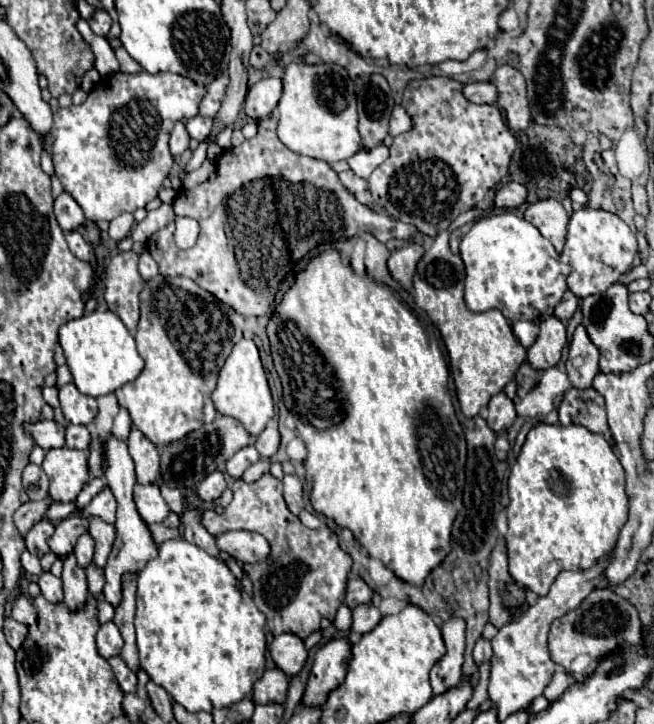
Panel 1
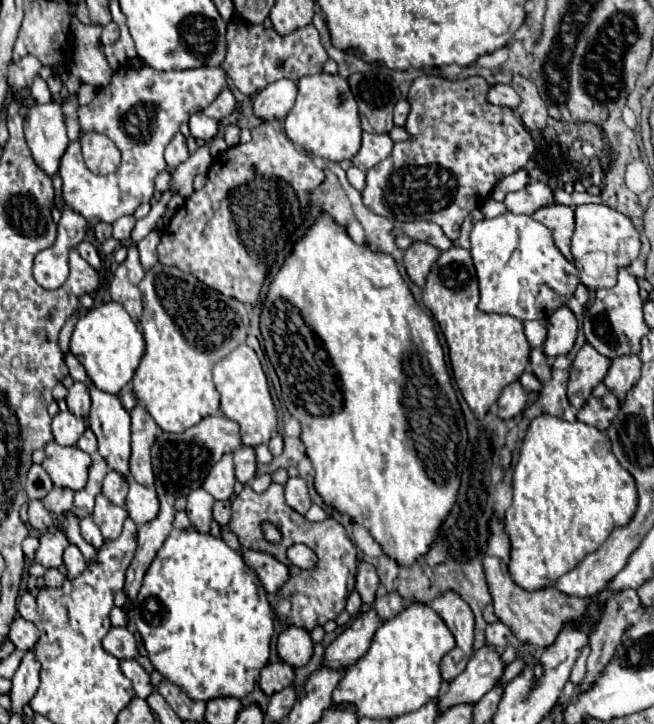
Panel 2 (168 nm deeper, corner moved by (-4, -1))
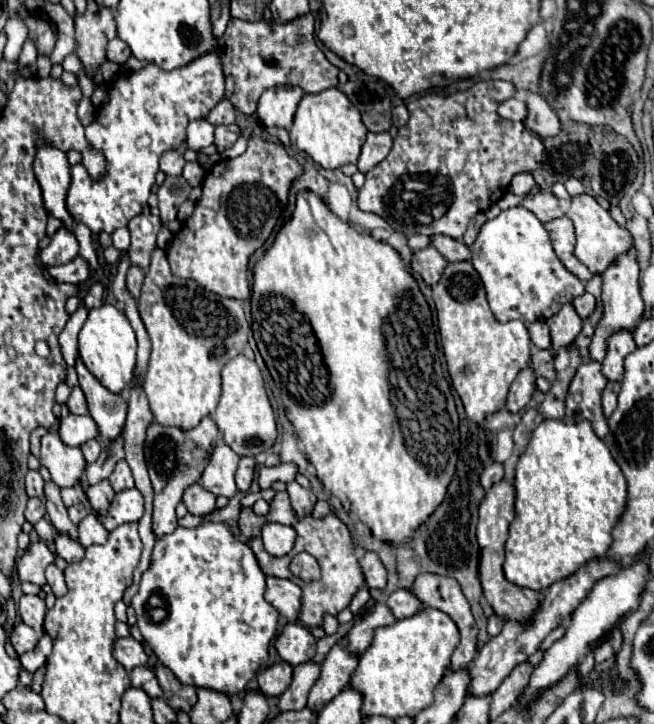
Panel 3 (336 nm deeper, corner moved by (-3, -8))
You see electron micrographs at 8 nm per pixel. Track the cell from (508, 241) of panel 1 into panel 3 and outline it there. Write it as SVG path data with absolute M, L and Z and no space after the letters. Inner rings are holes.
M517 205L487 221L471 247L473 267L481 275L489 307L497 321L519 319L533 323L555 315L565 303L583 295L583 281L569 273L557 259L549 235L535 213Z

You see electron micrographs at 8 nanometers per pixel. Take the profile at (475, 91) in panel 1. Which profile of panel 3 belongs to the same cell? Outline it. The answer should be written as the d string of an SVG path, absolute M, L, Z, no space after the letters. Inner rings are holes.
M507 99L505 103L499 105L499 115L509 119L509 121L525 121L527 117L527 105L519 99Z

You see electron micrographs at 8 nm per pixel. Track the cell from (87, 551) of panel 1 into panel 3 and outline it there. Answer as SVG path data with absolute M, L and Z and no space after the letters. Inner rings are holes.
M87 515L79 523L79 543L83 547L97 545L97 543L105 543L107 537L109 537L109 531L95 519L95 515Z

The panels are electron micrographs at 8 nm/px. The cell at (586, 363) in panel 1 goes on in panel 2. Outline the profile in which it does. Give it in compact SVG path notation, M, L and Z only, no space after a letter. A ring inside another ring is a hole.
M588 342L578 350L568 378L568 400L574 408L580 408L590 396L592 388L602 382L610 368L610 360L598 354Z

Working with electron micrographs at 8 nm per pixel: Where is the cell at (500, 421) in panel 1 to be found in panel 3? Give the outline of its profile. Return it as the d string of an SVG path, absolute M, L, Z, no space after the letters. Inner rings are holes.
M525 367L519 371L519 375L515 377L511 389L509 389L509 397L507 397L507 409L511 413L519 413L527 401L531 399L535 391L535 373L531 367Z

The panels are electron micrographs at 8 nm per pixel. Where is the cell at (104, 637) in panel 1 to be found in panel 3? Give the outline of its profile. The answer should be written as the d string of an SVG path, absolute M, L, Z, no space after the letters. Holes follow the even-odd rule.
M133 637L117 639L113 655L115 655L115 659L117 659L127 671L131 671L133 667L139 667L139 665L145 665L145 663L147 663L147 653L145 653L143 645L141 645L139 641L135 641Z

